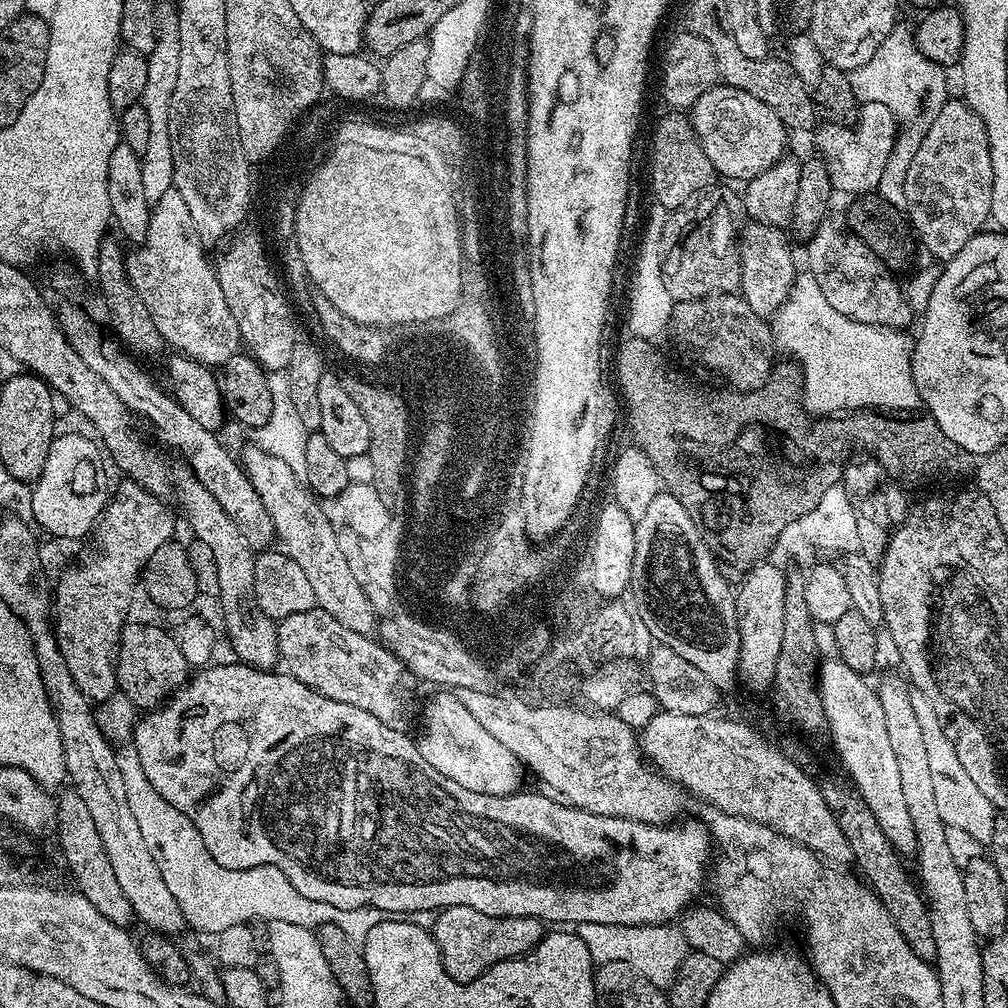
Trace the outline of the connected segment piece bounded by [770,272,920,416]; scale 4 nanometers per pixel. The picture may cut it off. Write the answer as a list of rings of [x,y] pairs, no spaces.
[[[809,272],[799,273],[792,283],[787,302],[771,319],[773,341],[800,366],[804,378],[801,401],[811,415],[834,416],[863,408],[887,412],[912,412],[919,407],[920,395],[914,386],[912,370],[913,339],[908,334],[877,324],[855,322],[841,314],[823,297]]]

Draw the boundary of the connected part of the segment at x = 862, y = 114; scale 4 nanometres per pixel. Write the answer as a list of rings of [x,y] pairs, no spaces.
[[[870,102],[859,109],[851,126],[824,122],[815,132],[815,151],[826,162],[830,182],[837,193],[853,192],[856,198],[860,198],[879,189],[882,170],[886,170],[886,158],[895,148],[898,135],[898,121],[890,109],[882,106],[882,102]]]

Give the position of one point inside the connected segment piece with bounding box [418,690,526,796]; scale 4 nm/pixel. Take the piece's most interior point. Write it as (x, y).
(453, 741)

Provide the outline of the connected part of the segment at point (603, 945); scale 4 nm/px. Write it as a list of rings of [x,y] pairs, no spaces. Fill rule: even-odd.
[[[581,924],[578,934],[582,942],[586,942],[586,950],[590,950],[593,965],[606,962],[626,962],[626,966],[634,966],[642,978],[654,982],[661,990],[666,990],[674,982],[682,962],[689,954],[686,938],[679,927],[667,924],[643,924],[642,926],[618,926],[617,924]]]

